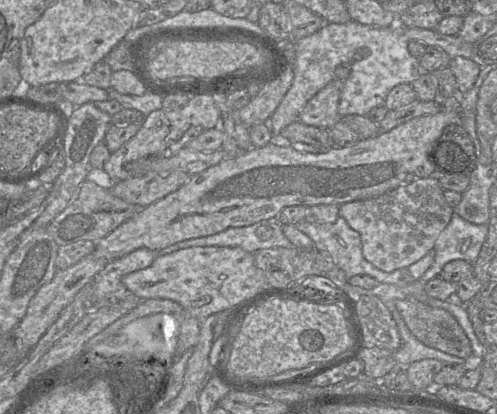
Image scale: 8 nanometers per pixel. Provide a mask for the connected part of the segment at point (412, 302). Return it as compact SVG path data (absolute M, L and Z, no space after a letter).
M414 297L396 300L395 306L419 341L473 363L471 342L450 312L427 305Z

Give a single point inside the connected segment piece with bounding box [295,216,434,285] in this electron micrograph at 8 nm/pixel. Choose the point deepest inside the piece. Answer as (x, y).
(343, 244)

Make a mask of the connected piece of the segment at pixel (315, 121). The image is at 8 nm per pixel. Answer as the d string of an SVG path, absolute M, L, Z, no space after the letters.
M336 80L320 90L303 108L298 120L306 125L330 130L340 120L338 105L341 83Z

